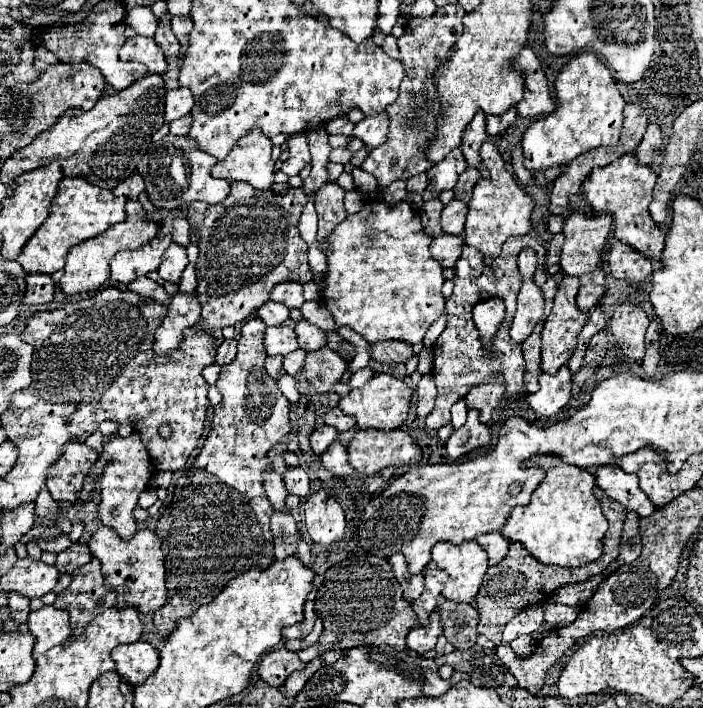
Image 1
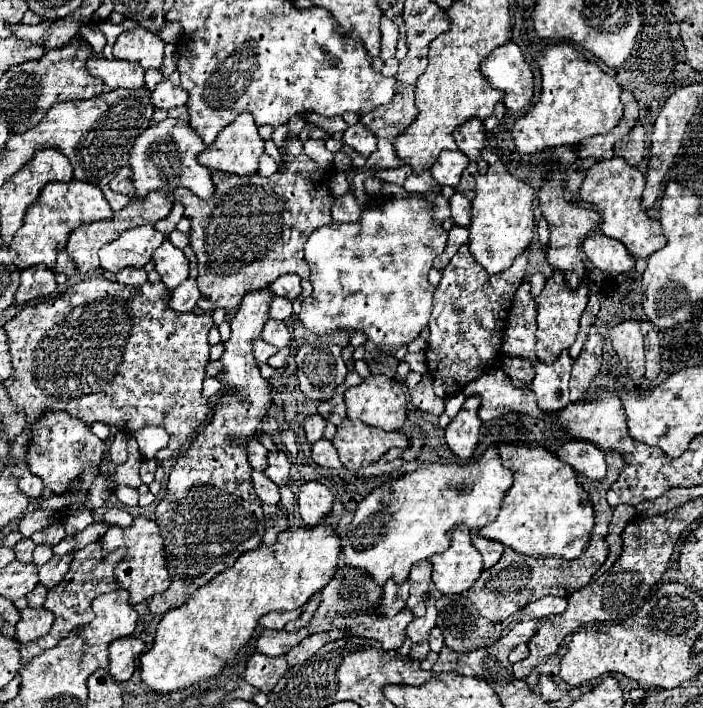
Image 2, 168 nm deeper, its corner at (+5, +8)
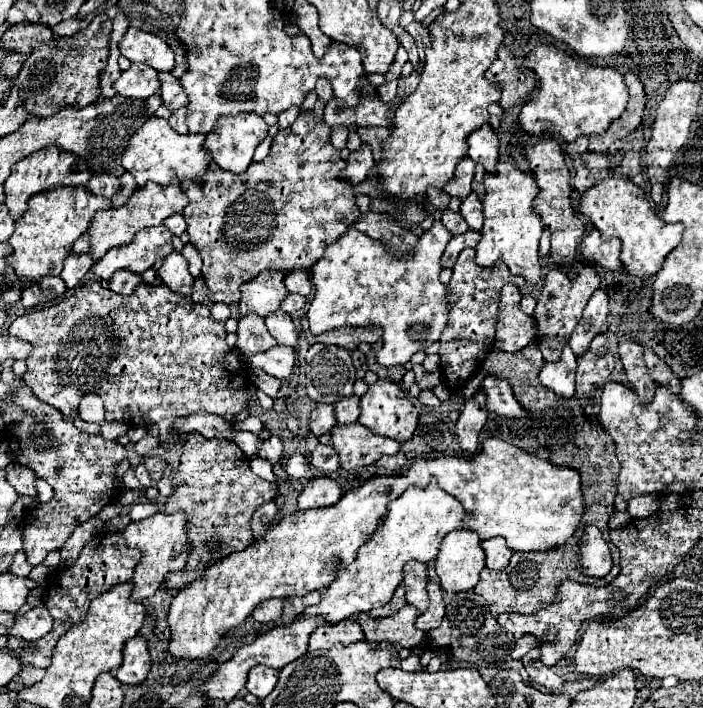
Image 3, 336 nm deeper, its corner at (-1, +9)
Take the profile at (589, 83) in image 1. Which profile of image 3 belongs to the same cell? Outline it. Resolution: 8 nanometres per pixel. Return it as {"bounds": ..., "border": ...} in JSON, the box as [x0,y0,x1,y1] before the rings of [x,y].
{"bounds":[520,46,628,142],"border":[[[540,46],[526,56],[526,68],[534,70],[540,88],[520,110],[520,124],[528,136],[560,136],[574,142],[578,136],[604,134],[612,120],[620,118],[628,102],[628,90],[620,72],[608,66],[590,66],[554,46]]]}

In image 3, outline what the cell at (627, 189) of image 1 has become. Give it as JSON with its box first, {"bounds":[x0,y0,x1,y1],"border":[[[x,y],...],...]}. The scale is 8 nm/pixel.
{"bounds":[580,176,684,276],"border":[[[610,176],[602,180],[600,184],[592,186],[582,194],[580,200],[580,212],[586,214],[592,224],[602,232],[602,238],[620,238],[622,240],[622,262],[624,270],[634,276],[652,276],[662,268],[664,258],[674,250],[684,232],[684,224],[668,224],[662,218],[658,218],[646,200],[646,194],[640,186],[636,186],[630,178],[618,178]]]}

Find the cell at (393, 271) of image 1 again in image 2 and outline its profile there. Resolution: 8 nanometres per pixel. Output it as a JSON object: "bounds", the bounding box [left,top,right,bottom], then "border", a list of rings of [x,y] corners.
{"bounds":[298,195,448,353],"border":[[[422,195],[368,205],[358,223],[332,223],[320,227],[308,237],[304,247],[314,291],[302,301],[298,319],[316,335],[340,329],[362,331],[384,353],[396,353],[400,347],[412,343],[428,325],[434,293],[434,287],[428,283],[428,271],[432,269],[432,261],[444,251],[446,237],[448,231],[432,219],[432,201]]]}

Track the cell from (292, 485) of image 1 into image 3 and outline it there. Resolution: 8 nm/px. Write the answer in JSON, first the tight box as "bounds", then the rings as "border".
{"bounds":[258,436,284,464],"border":[[[270,436],[268,440],[264,440],[262,448],[258,450],[258,456],[272,462],[272,464],[278,464],[282,462],[282,456],[284,456],[284,444],[278,436]]]}

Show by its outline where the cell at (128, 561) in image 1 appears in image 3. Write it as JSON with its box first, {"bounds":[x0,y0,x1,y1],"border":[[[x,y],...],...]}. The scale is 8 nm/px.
{"bounds":[122,512,188,602],"border":[[[176,512],[176,514],[152,514],[150,518],[144,518],[140,522],[130,522],[122,534],[126,538],[126,546],[128,548],[140,548],[142,550],[142,558],[136,564],[134,570],[134,592],[132,592],[132,600],[140,602],[148,596],[152,596],[160,584],[164,582],[168,572],[180,572],[186,566],[186,558],[188,558],[188,536],[184,530],[186,524],[186,514],[184,512]]]}

